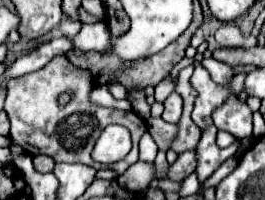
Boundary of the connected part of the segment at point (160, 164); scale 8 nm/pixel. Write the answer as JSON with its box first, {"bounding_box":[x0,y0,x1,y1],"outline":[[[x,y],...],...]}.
{"bounding_box":[153,152,169,180],"outline":[[[163,152],[157,154],[157,158],[155,158],[155,162],[153,162],[153,168],[155,168],[155,178],[157,178],[157,180],[163,180],[163,178],[167,176],[169,162],[165,160],[165,154],[163,154]]]}

